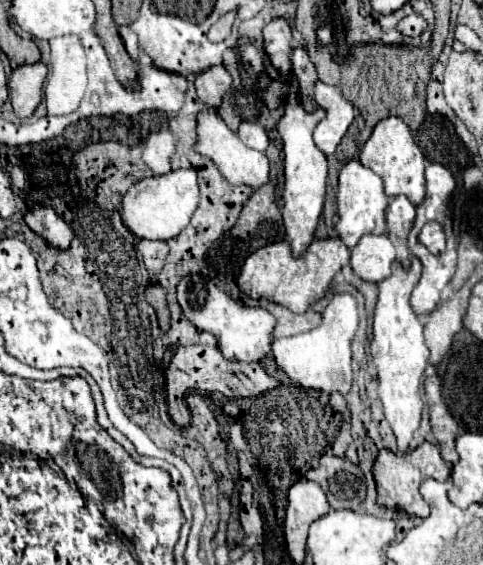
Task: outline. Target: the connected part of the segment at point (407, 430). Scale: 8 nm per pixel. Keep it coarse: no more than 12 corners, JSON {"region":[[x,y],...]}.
{"region":[[394,262],[378,284],[370,354],[388,424],[406,452],[428,364],[410,294],[422,274]]}

